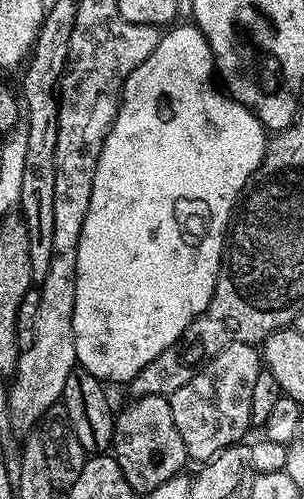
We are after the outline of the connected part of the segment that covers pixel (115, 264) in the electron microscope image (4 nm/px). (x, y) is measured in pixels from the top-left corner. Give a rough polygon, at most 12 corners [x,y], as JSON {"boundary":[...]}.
{"boundary":[[194,23],[125,82],[77,250],[78,367],[207,308],[267,143]]}

